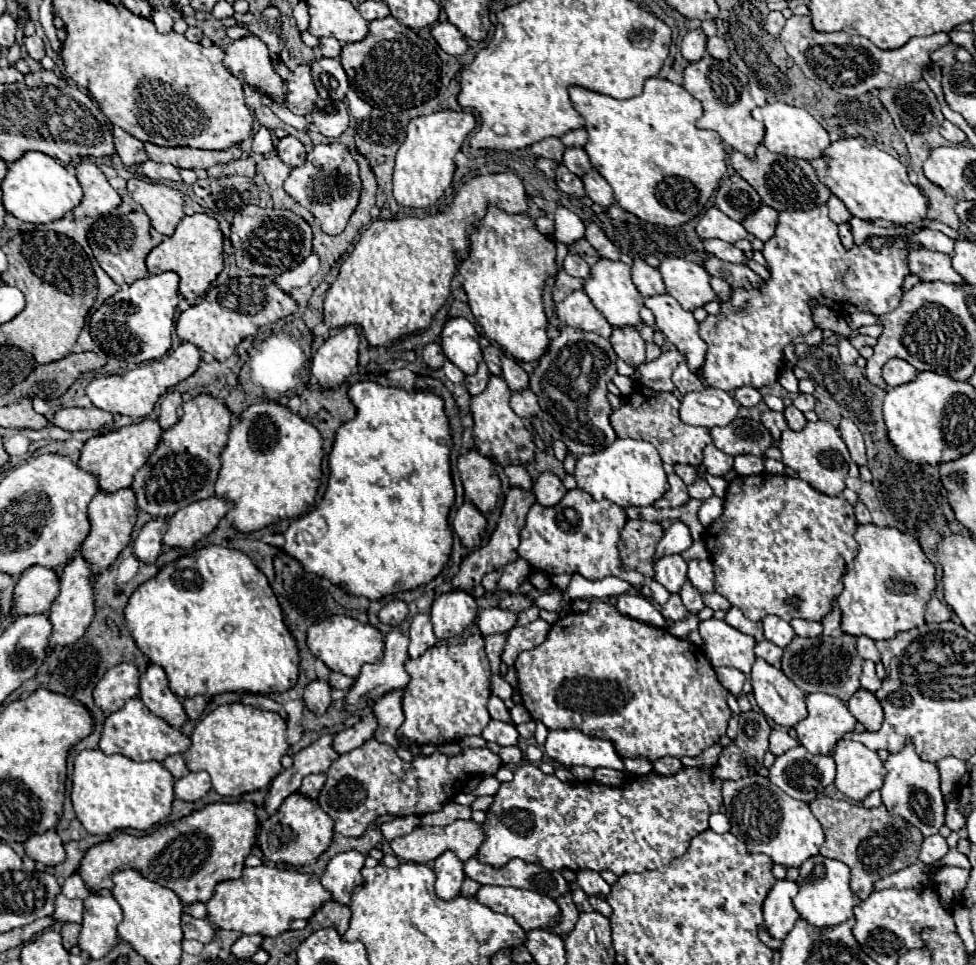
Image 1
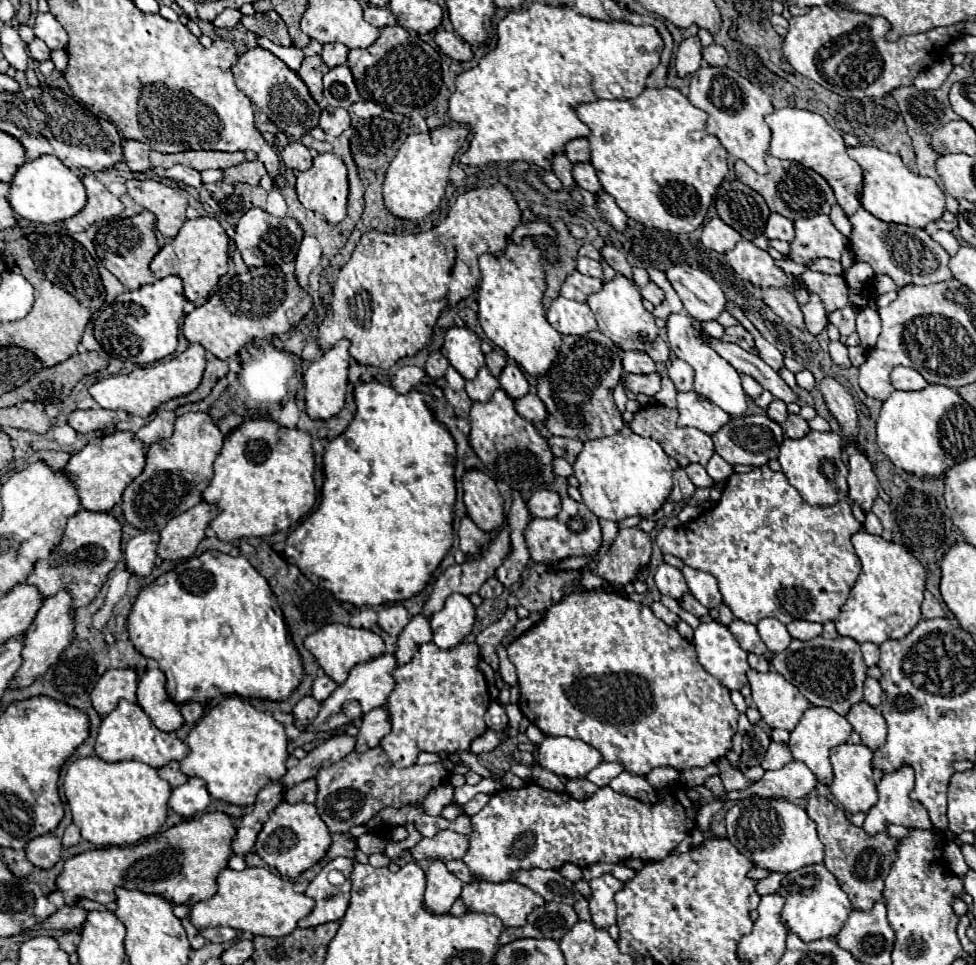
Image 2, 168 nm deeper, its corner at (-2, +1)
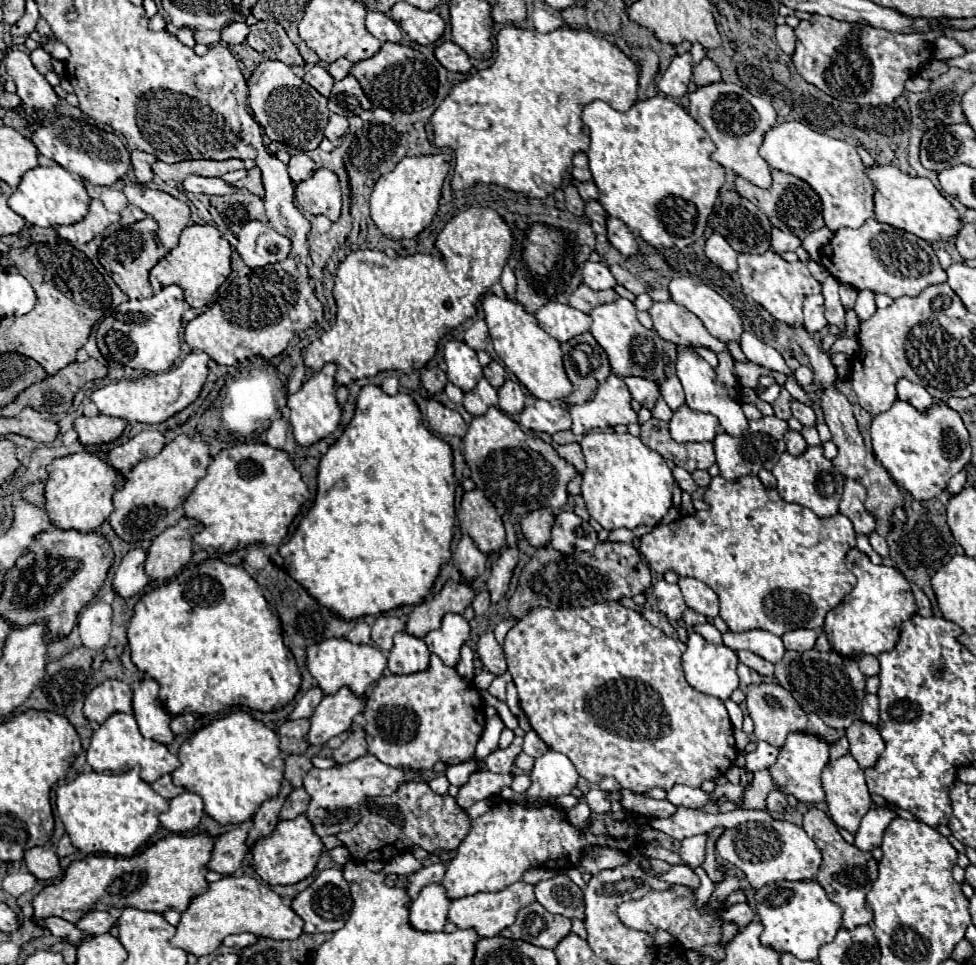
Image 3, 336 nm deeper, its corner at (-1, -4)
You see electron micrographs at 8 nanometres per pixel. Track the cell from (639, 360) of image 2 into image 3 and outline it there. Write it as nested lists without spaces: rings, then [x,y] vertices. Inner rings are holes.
[[[633,376],[625,378],[625,384],[627,384],[633,400],[637,400],[641,406],[653,410],[655,402],[657,402],[657,398],[659,398],[659,388],[657,388],[657,384],[651,384],[649,380],[633,378]]]

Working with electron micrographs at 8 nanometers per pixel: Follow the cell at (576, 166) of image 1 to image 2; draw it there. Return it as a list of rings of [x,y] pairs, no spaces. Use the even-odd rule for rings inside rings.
[[[586,161],[586,163],[574,163],[574,169],[572,169],[572,175],[574,175],[574,181],[578,187],[590,191],[590,193],[598,193],[600,191],[600,181],[596,177],[596,169]]]

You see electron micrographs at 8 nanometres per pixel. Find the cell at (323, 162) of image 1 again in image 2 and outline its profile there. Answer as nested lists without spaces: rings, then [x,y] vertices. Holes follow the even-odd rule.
[[[334,153],[316,155],[312,167],[296,175],[296,193],[298,193],[300,203],[306,209],[314,213],[322,213],[330,225],[344,221],[346,209],[348,209],[348,177],[346,177],[344,161]]]

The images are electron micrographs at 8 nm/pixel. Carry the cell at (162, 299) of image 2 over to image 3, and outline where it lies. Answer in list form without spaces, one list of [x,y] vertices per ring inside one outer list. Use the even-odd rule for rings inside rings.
[[[167,286],[151,298],[121,304],[117,314],[101,320],[97,328],[97,346],[101,354],[111,362],[147,372],[165,372],[181,354],[181,316],[189,308],[179,286]]]

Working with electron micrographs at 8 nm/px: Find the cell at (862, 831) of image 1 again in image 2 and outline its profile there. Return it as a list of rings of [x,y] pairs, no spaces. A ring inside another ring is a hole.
[[[810,797],[806,813],[818,825],[818,837],[826,847],[824,865],[836,875],[842,889],[848,893],[854,909],[870,909],[876,899],[882,897],[884,879],[896,861],[896,847],[900,845],[898,839],[890,837],[888,831],[880,831],[876,835],[868,835],[862,827],[856,827],[844,809],[836,807],[826,797]]]

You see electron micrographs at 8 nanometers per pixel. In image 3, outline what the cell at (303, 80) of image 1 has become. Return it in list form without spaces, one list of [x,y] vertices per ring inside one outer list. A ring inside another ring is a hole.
[[[315,64],[315,66],[311,66],[309,70],[307,70],[307,74],[303,76],[303,80],[307,82],[307,84],[311,84],[317,92],[321,92],[323,96],[329,96],[331,94],[331,88],[333,88],[333,78],[331,78],[331,74],[323,68],[323,66],[319,66],[319,64]]]

